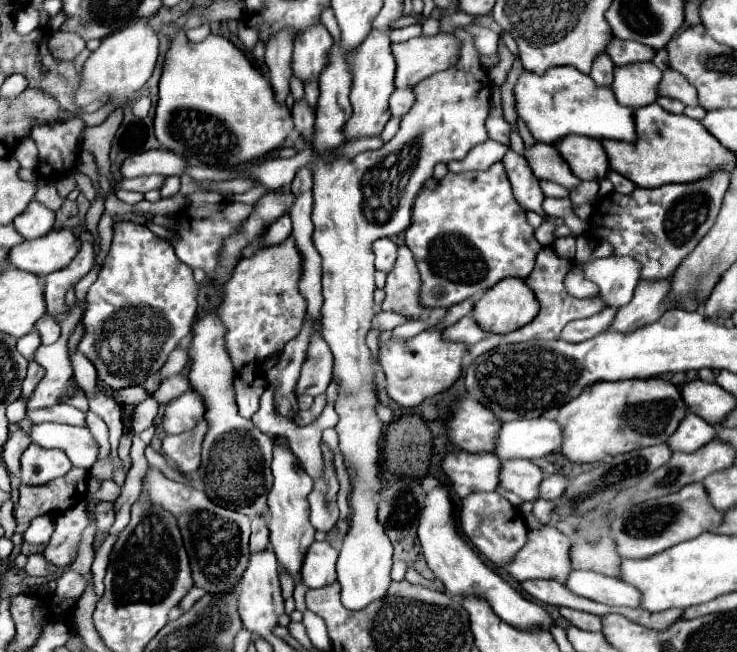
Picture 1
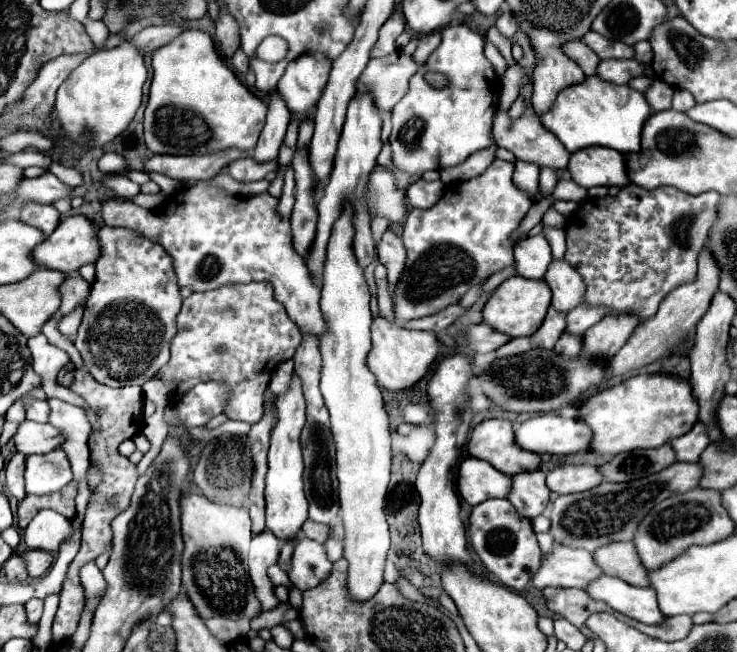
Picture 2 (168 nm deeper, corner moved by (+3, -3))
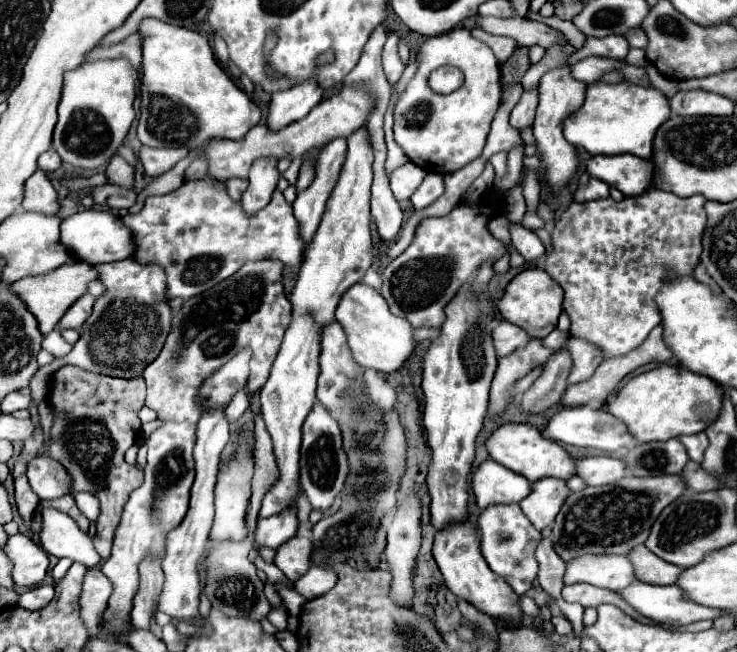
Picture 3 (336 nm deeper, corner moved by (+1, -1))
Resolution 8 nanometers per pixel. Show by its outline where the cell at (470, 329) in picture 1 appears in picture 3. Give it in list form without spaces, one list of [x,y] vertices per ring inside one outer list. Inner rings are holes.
[[[501,321],[493,329],[493,345],[495,345],[497,357],[505,357],[513,353],[515,349],[527,345],[527,341],[529,341],[529,335],[521,327],[515,327],[509,321]]]

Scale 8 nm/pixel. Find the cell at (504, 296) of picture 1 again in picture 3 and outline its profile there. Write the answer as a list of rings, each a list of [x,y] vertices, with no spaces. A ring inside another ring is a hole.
[[[533,267],[533,269],[525,269],[525,271],[517,273],[509,281],[503,297],[497,303],[497,309],[505,321],[511,321],[513,325],[527,329],[527,333],[531,333],[531,337],[543,339],[557,327],[557,319],[563,309],[561,303],[563,303],[563,289],[549,277],[549,273],[545,269]]]

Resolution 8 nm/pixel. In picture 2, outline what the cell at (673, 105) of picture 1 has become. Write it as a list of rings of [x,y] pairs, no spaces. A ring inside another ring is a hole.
[[[653,79],[649,91],[645,91],[645,99],[651,103],[653,111],[665,111],[671,109],[671,97],[673,97],[673,87],[667,85],[661,79]]]

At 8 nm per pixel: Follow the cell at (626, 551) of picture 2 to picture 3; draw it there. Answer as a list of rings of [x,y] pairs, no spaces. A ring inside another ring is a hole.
[[[637,545],[635,549],[631,549],[631,553],[627,555],[631,557],[633,569],[635,569],[635,577],[643,583],[651,583],[651,585],[673,585],[679,577],[679,573],[683,571],[677,565],[669,565],[667,561],[659,559],[657,555],[653,555],[645,545]]]

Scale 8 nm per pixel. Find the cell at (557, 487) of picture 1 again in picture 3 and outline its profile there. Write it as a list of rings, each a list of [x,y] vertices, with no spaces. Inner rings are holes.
[[[607,455],[587,457],[575,461],[575,475],[581,477],[587,485],[611,485],[625,475],[625,465],[621,459]]]

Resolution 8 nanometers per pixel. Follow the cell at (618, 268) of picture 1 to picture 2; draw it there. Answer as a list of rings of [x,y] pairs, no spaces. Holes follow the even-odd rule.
[[[579,305],[567,313],[567,331],[573,335],[583,335],[589,327],[603,319],[601,311],[593,311],[593,307]]]

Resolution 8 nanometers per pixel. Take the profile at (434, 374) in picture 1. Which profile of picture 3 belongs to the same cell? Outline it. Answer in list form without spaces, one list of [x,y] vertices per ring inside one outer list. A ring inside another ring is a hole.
[[[355,283],[351,289],[345,291],[343,299],[339,301],[335,319],[343,325],[347,333],[353,359],[363,369],[373,369],[389,375],[399,371],[407,363],[417,343],[413,339],[413,327],[409,325],[409,321],[403,321],[401,317],[391,315],[387,307],[389,307],[387,301],[383,301],[383,297],[377,291],[373,291],[363,283]]]

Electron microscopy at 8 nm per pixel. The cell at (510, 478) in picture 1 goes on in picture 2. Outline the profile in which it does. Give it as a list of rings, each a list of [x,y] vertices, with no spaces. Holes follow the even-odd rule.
[[[537,469],[513,477],[513,491],[509,493],[509,501],[523,517],[535,519],[547,509],[549,493],[551,491],[545,485],[545,471]]]

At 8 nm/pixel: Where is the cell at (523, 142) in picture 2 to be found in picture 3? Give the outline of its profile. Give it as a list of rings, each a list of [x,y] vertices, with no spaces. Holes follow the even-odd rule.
[[[537,89],[533,91],[523,91],[521,101],[515,105],[515,109],[511,111],[511,125],[521,131],[531,127],[531,121],[535,117],[535,109],[537,109]]]

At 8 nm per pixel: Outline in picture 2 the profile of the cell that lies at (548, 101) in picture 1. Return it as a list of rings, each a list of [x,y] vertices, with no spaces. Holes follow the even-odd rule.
[[[593,75],[587,77],[583,83],[573,85],[561,95],[557,95],[557,101],[551,111],[539,119],[549,131],[553,131],[553,135],[565,145],[569,153],[599,145],[611,147],[625,155],[639,151],[641,131],[651,113],[653,111],[645,101],[643,93],[631,89],[629,85],[615,85]]]

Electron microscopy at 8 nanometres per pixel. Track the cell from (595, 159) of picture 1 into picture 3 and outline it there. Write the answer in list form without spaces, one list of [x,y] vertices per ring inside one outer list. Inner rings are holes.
[[[595,155],[587,161],[587,173],[599,181],[605,181],[611,187],[617,187],[623,195],[641,195],[651,187],[653,181],[653,163],[635,155]]]

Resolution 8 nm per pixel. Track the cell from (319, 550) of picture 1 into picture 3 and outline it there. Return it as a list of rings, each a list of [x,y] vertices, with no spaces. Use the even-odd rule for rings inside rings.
[[[295,535],[277,549],[275,565],[289,581],[297,581],[311,567],[311,537]]]

